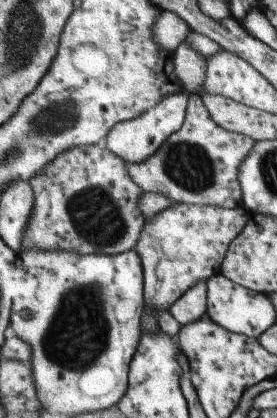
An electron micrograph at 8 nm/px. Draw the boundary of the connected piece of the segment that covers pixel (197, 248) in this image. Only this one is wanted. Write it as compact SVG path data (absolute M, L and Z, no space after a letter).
M177 203L165 212L148 218L147 228L135 248L143 258L145 274L142 332L159 332L159 318L155 316L157 308L170 310L193 286L201 281L208 283L217 274L222 274L227 250L249 221L249 213L243 206L230 209Z

